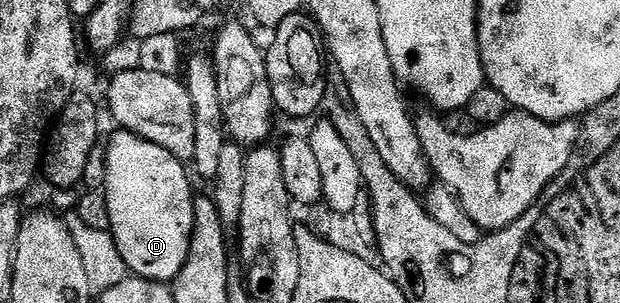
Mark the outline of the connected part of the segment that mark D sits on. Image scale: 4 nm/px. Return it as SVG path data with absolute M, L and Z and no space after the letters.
M116 131L106 142L105 167L106 179L102 192L109 207L110 232L125 261L127 272L147 281L175 281L178 271L182 271L186 263L194 231L194 192L184 170L187 169L185 162L158 147L158 143L150 143L127 131Z

